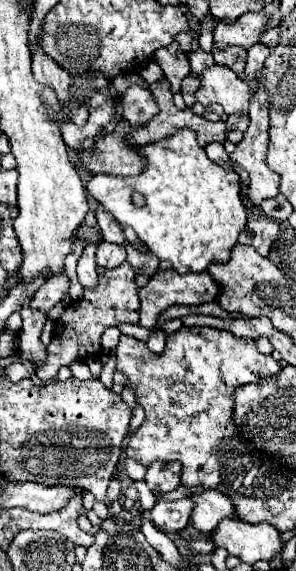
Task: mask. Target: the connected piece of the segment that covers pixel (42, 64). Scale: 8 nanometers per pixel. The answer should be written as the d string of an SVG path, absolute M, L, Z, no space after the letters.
M43 32L39 34L39 40L35 42L35 50L33 50L33 56L31 56L33 76L35 76L37 82L47 84L47 86L51 86L55 90L55 94L57 94L61 106L63 106L63 110L59 114L59 120L67 120L69 110L67 110L65 102L69 98L67 90L69 90L69 84L71 84L71 76L63 68L59 68L59 64L55 60L51 60L47 56L47 52L41 48L41 38L43 38Z

